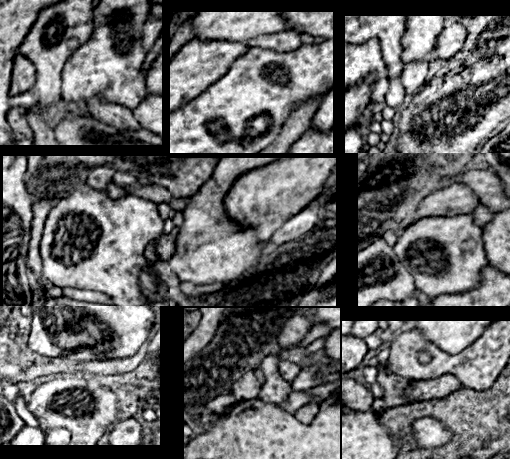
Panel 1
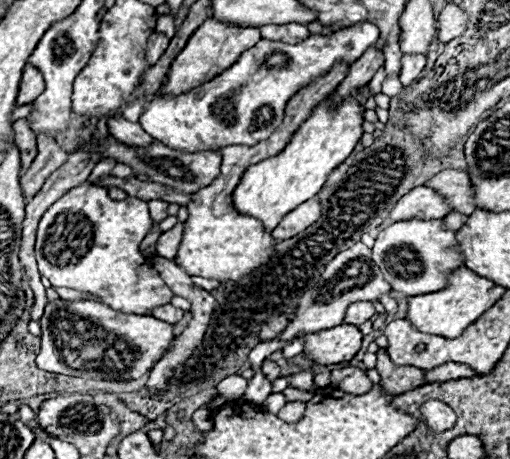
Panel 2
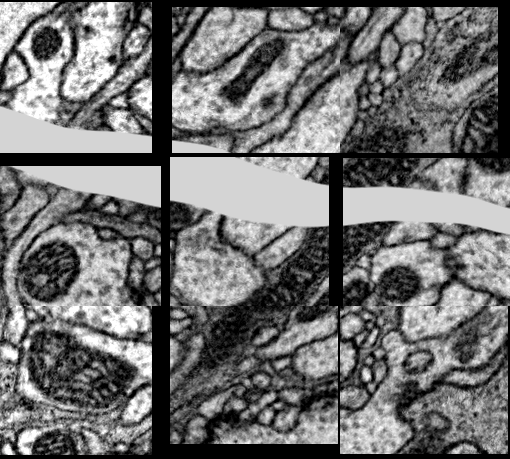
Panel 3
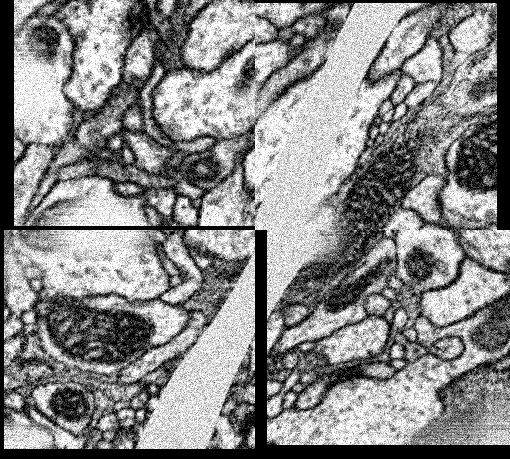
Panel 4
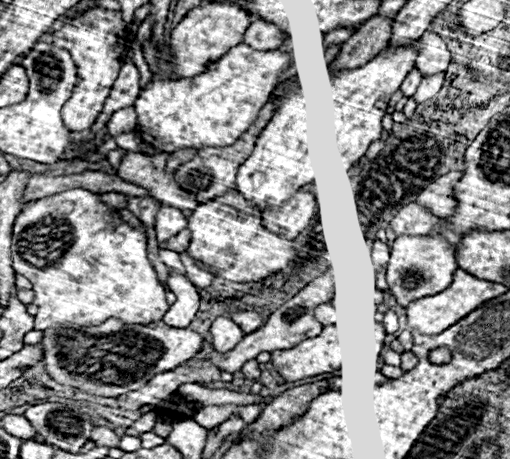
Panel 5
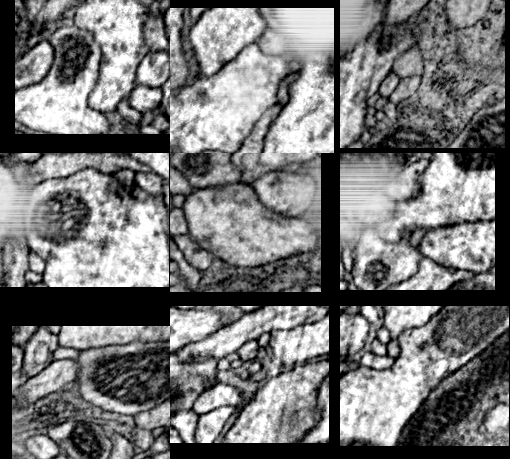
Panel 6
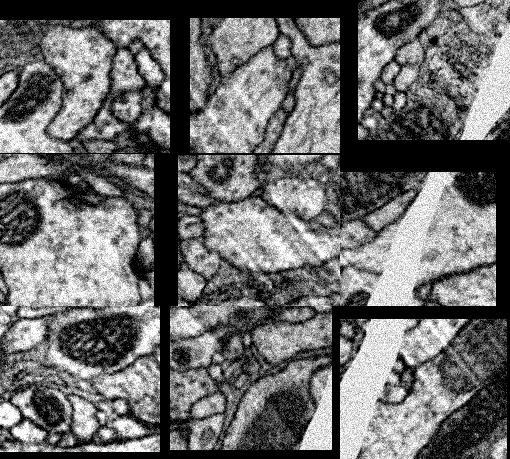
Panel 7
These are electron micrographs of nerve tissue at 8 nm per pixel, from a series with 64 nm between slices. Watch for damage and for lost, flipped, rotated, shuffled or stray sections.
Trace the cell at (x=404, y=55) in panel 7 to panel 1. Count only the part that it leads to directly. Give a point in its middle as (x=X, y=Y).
(x=425, y=22)

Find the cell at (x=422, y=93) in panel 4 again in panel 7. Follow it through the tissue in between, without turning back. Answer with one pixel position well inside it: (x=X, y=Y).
(x=409, y=75)

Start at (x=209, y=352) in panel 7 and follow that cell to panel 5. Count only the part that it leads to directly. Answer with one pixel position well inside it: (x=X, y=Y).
(x=293, y=324)

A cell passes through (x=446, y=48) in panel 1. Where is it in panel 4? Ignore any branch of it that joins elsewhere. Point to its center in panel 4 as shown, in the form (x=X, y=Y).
(x=476, y=34)

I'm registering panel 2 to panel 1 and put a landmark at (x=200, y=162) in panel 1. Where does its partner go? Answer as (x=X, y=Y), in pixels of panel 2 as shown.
(x=204, y=157)

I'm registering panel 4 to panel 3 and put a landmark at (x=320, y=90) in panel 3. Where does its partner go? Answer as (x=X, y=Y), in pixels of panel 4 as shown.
(x=284, y=100)

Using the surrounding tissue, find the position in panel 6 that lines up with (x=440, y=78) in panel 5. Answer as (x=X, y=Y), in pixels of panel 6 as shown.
(x=419, y=75)

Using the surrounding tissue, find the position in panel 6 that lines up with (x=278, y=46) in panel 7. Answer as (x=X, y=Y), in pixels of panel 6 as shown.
(x=266, y=43)

